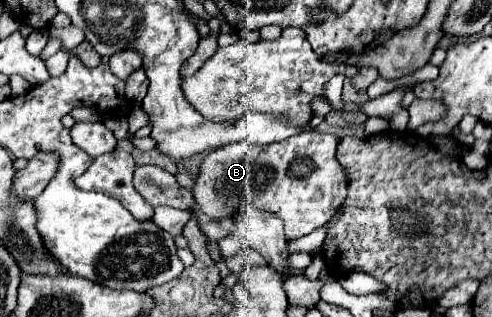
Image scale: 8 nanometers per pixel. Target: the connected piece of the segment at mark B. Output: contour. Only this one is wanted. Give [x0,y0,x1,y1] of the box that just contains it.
[193,130,347,238]

